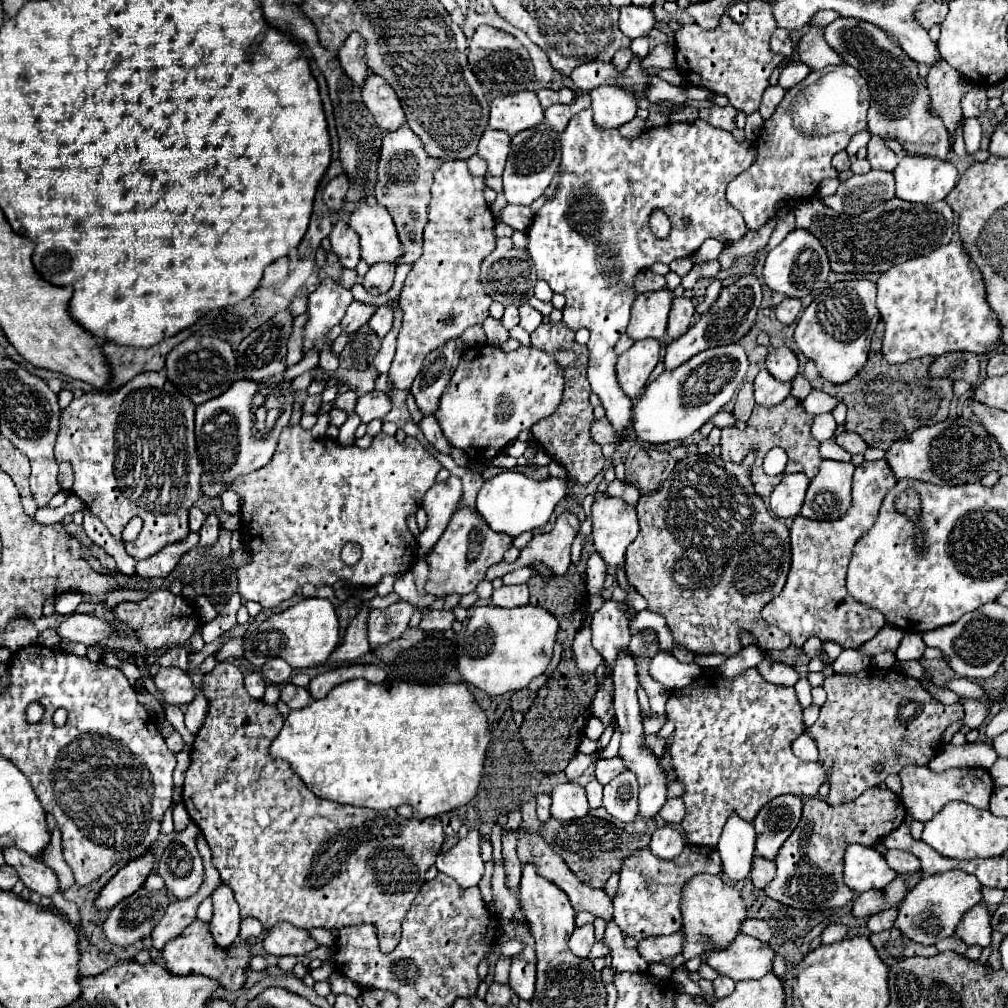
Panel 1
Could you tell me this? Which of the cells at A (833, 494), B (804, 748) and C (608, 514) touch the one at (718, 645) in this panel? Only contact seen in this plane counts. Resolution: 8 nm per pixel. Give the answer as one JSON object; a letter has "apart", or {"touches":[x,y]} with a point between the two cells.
{"A":"apart","B":"apart","C":{"touches":[635,537]}}

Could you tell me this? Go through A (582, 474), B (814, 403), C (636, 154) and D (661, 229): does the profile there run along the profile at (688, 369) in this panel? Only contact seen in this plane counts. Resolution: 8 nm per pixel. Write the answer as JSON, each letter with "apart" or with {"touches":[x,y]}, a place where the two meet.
{"A":"apart","B":"apart","C":{"touches":[631,412]},"D":"apart"}

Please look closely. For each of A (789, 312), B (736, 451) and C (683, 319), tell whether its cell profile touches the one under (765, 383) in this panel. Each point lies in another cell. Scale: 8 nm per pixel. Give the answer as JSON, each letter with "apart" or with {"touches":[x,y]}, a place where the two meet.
{"A":"apart","B":{"touches":[774,404]},"C":"apart"}

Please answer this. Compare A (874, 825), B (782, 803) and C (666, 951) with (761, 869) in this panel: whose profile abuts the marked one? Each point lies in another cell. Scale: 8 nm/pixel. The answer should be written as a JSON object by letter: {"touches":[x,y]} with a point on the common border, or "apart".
{"A":{"touches":[773,877]},"B":{"touches":[764,858]},"C":"apart"}

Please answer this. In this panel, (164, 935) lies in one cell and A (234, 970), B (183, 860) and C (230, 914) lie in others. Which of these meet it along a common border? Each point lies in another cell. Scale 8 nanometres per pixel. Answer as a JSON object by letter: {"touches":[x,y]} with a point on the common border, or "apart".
{"A":{"touches":[177,936]},"B":{"touches":[201,883]},"C":{"touches":[215,888]}}

